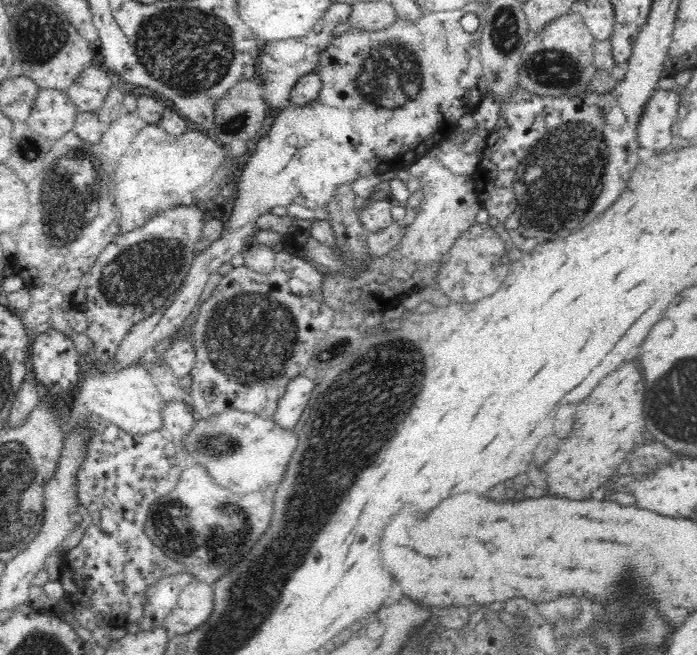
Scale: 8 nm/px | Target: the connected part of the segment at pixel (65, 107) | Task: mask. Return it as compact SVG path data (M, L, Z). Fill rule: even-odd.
M40 89L26 122L32 131L53 142L73 130L77 112L66 91Z

